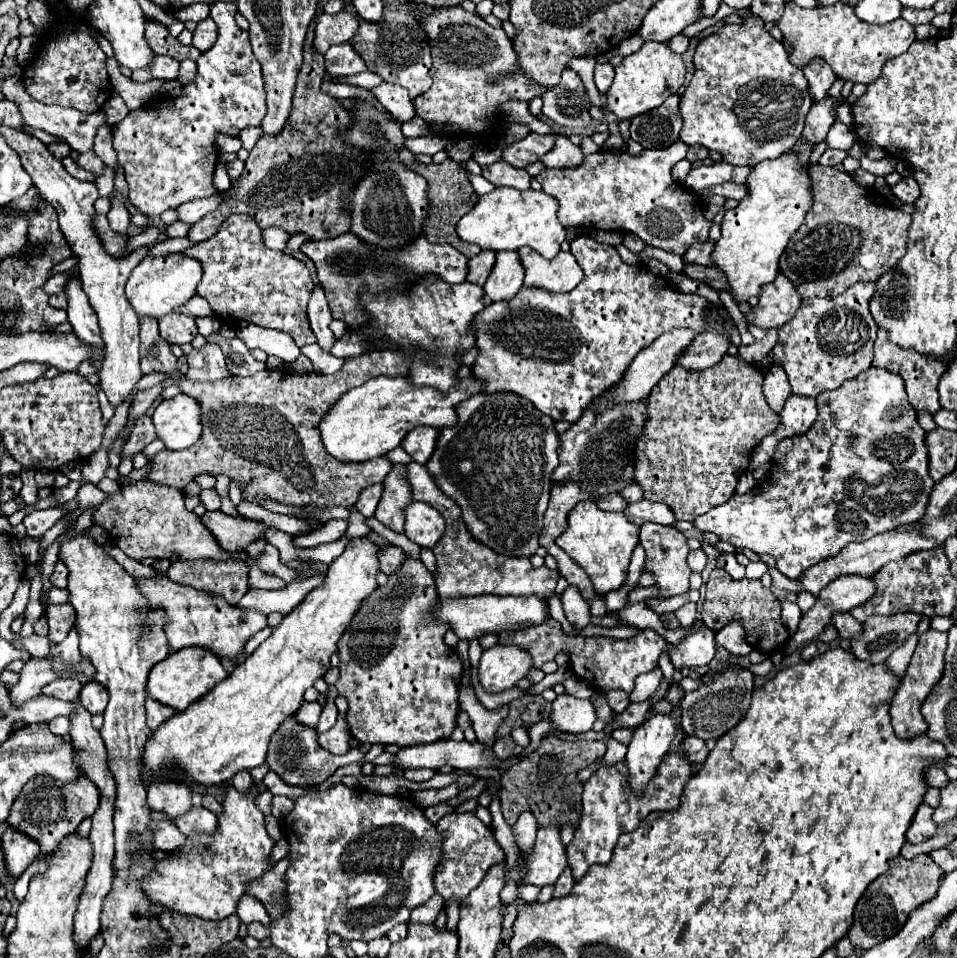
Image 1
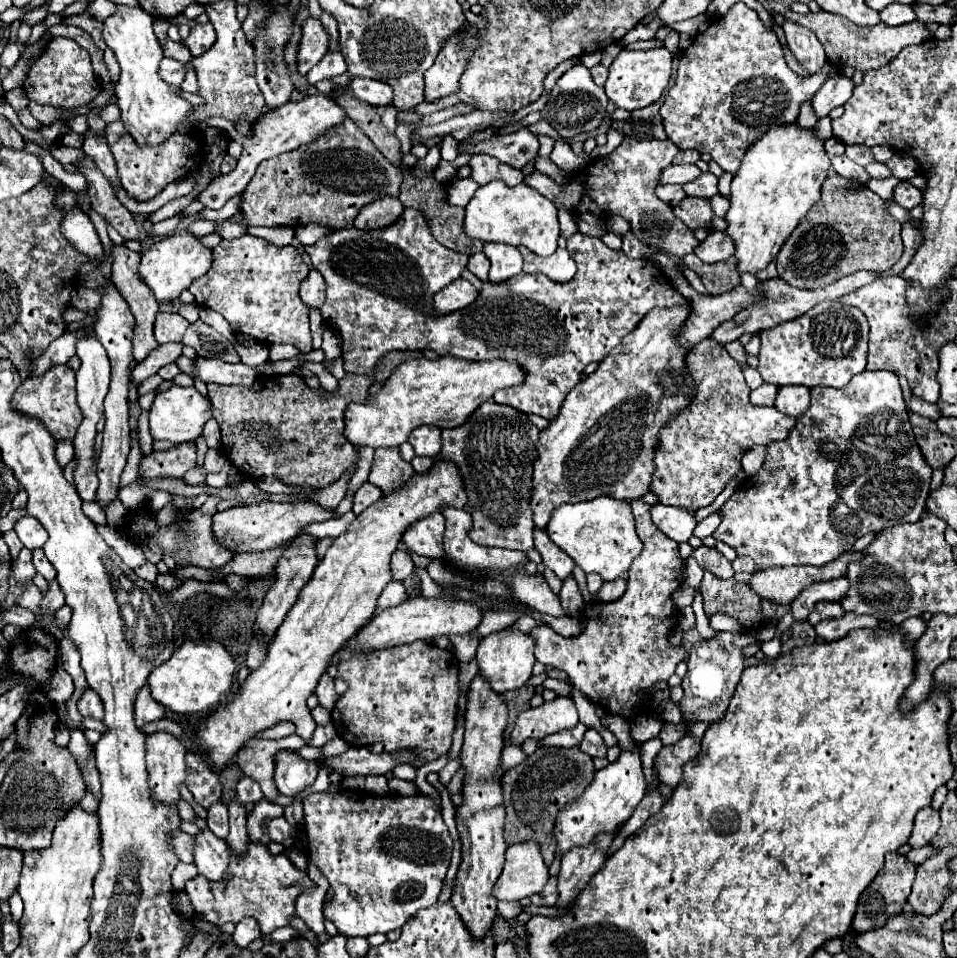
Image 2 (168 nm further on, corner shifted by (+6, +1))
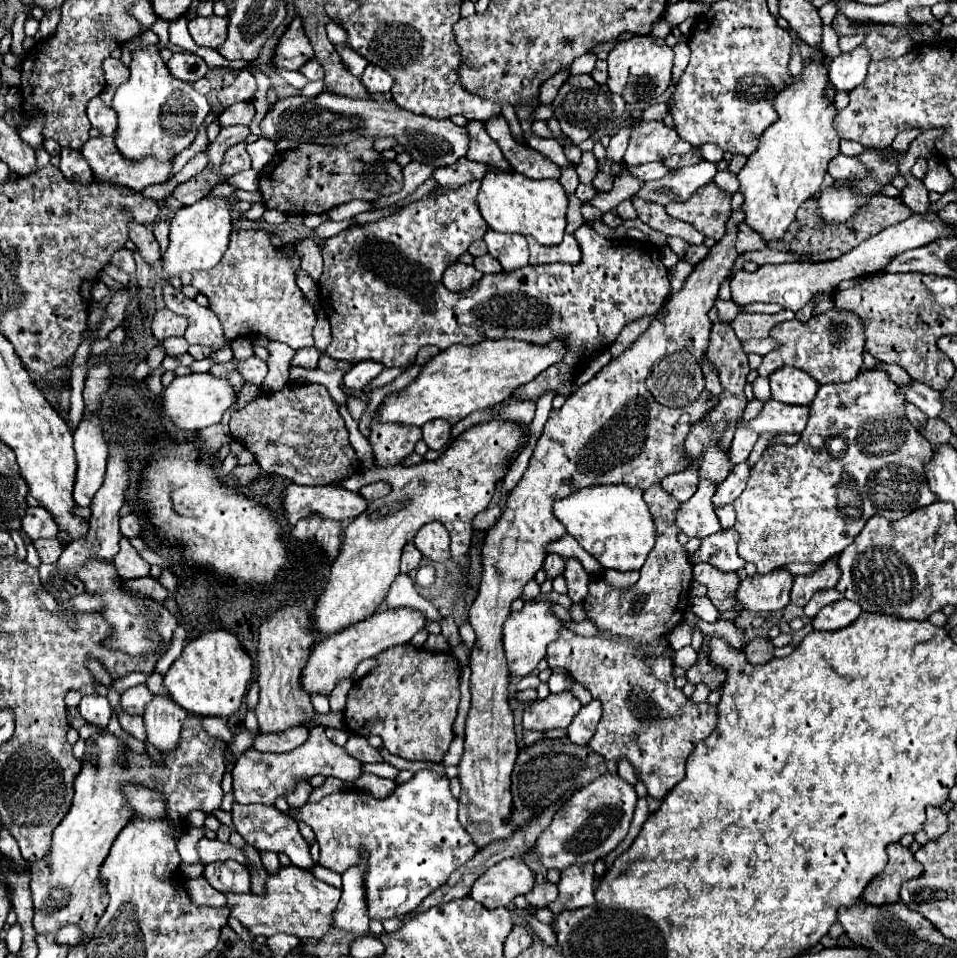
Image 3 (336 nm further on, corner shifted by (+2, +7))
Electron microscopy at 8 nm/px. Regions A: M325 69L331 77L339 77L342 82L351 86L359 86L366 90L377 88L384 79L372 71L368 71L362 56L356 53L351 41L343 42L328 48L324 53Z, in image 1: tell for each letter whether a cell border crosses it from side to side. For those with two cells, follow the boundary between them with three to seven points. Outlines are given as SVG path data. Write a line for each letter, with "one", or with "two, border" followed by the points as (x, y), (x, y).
A: two, border (367, 69), (360, 73), (340, 78)

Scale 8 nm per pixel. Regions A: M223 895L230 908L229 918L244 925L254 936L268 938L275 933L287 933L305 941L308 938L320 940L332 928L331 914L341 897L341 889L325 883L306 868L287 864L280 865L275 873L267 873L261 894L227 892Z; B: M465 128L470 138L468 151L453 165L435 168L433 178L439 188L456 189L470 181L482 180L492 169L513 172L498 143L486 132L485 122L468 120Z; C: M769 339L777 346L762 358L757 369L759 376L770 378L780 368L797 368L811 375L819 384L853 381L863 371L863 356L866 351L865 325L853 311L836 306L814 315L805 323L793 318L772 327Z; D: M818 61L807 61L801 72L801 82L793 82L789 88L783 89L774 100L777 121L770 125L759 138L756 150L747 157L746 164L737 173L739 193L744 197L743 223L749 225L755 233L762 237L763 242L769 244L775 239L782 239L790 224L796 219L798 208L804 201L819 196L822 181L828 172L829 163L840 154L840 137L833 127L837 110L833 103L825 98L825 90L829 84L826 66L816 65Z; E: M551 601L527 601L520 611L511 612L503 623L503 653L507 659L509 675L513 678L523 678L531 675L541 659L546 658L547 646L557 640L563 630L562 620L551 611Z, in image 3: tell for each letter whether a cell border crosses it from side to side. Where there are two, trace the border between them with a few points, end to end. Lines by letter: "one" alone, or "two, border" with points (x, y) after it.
A: one
B: two, border (464, 156), (470, 160), (486, 164), (491, 169)
C: one
D: one
E: one

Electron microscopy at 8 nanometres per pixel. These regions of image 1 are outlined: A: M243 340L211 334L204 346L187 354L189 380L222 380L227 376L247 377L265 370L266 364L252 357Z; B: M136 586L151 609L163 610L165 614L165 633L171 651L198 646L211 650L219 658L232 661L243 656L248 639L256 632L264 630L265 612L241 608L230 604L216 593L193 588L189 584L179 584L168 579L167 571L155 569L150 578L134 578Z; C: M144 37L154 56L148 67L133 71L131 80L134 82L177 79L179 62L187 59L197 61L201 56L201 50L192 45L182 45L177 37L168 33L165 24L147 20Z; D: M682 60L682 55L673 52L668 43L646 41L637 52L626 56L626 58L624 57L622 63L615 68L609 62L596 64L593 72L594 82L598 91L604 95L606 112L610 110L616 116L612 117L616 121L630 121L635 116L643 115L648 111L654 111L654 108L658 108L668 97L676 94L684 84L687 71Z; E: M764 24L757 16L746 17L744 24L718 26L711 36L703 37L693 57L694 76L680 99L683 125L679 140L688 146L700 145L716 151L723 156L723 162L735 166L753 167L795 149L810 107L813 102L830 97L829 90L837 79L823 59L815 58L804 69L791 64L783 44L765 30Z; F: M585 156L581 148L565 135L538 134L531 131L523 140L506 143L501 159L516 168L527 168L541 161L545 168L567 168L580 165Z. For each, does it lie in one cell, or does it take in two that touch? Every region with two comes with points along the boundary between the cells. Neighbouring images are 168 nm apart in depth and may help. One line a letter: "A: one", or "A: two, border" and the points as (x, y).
A: two, border (207, 341), (215, 340), (223, 351), (226, 369), (230, 374)
B: one
C: two, border (154, 55), (169, 55), (178, 62)
D: two, border (615, 68), (613, 79), (604, 95)
E: two, border (803, 69), (802, 73), (807, 82), (807, 92), (813, 101)
F: two, border (558, 135), (553, 146), (539, 160)

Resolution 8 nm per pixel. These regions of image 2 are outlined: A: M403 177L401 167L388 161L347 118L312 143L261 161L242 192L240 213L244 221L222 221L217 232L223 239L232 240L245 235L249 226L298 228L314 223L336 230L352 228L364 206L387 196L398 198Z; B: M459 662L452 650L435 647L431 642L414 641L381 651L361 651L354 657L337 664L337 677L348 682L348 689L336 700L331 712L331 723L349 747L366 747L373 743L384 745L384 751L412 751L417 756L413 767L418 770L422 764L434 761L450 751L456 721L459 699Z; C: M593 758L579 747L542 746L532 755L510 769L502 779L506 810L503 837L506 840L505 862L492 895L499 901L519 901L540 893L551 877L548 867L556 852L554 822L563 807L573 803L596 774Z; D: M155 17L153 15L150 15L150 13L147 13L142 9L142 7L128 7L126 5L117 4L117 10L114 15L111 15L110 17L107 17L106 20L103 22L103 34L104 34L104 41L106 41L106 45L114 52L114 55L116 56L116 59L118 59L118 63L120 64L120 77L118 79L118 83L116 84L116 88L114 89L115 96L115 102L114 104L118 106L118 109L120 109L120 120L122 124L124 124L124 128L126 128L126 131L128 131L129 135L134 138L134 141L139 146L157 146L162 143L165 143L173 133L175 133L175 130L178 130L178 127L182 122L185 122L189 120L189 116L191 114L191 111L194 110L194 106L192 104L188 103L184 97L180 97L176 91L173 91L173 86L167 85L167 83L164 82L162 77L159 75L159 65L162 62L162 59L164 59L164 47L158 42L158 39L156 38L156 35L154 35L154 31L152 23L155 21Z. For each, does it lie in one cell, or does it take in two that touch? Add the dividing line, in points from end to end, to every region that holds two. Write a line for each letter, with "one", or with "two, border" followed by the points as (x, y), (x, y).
A: one
B: one
C: two, border (507, 846), (524, 841), (535, 842), (547, 867)
D: one

